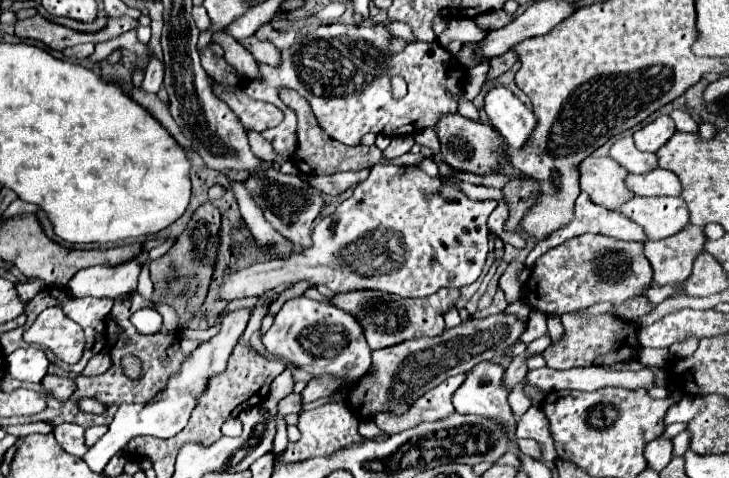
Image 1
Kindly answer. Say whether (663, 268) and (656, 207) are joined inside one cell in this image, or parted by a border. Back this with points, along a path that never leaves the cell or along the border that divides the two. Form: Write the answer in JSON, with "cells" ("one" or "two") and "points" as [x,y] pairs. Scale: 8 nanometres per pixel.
{"cells":"two","points":[[648,240],[656,241],[672,237],[674,236],[674,234],[679,234],[684,228],[686,228],[686,226],[688,226],[688,224],[691,223]]}

